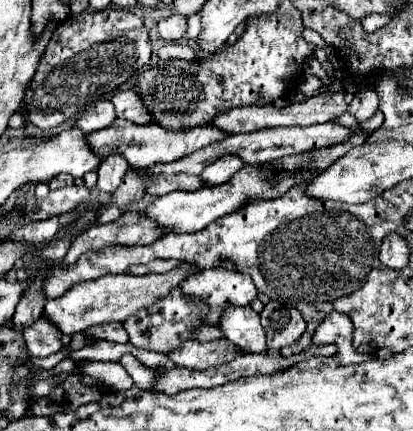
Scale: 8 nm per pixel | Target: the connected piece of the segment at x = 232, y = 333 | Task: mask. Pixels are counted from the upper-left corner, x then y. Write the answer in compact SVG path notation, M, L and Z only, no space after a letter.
M228 306L222 312L224 338L244 348L244 352L264 352L266 334L260 316L250 306Z

